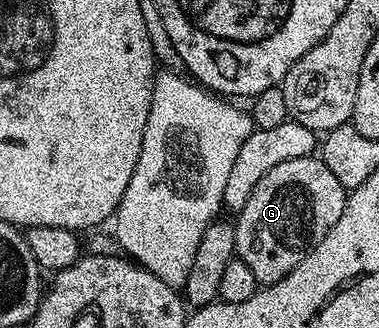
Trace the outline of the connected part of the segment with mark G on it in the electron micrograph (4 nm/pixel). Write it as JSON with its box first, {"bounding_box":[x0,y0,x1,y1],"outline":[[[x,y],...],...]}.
{"bounding_box":[235,155,346,285],"outline":[[[315,155],[278,162],[266,178],[254,186],[246,206],[235,217],[236,256],[250,266],[257,285],[277,284],[342,218],[346,189]]]}

